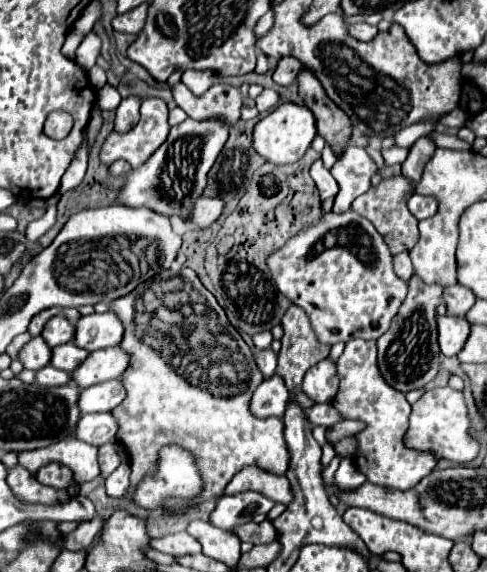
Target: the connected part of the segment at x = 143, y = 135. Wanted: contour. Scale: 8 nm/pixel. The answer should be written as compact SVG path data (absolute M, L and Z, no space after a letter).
M147 98L140 107L139 122L125 132L125 152L111 154L99 152L101 164L109 166L113 160L123 158L133 168L139 168L167 138L169 134L169 108L161 98Z

